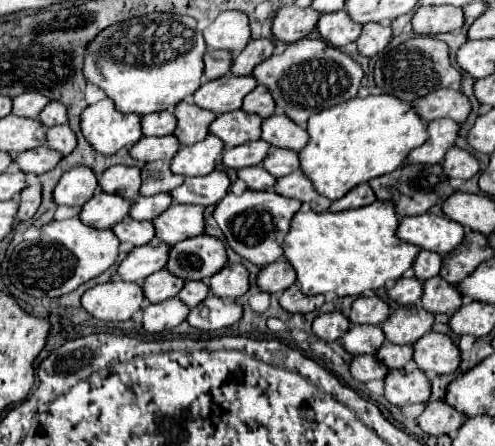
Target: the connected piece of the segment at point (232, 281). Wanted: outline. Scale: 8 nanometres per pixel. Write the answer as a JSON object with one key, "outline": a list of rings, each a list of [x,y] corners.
{"outline":[[[227,264],[221,272],[211,276],[209,288],[215,296],[235,300],[249,290],[249,270],[243,264]]]}

